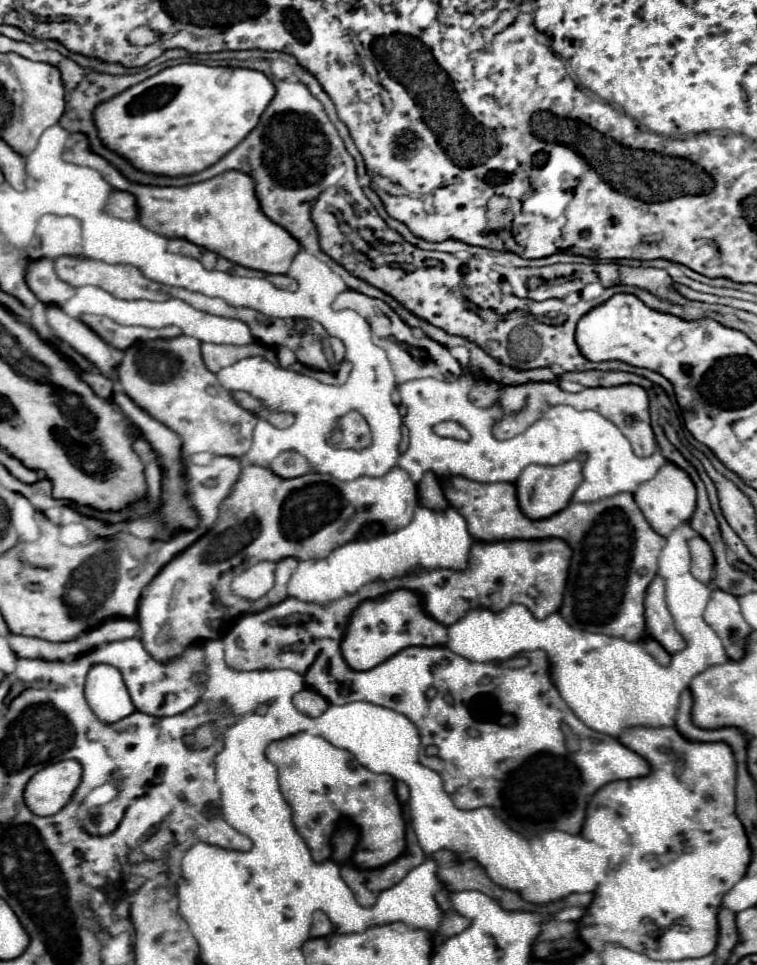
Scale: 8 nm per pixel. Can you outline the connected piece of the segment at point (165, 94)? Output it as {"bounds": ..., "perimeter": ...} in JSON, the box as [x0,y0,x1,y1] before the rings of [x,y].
{"bounds":[94,64,274,176],"perimeter":[[[178,64],[114,96],[94,112],[102,140],[138,170],[188,176],[216,164],[258,124],[274,98],[272,80],[258,70],[206,64]]]}

